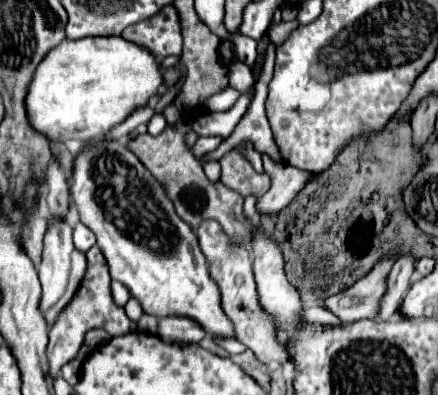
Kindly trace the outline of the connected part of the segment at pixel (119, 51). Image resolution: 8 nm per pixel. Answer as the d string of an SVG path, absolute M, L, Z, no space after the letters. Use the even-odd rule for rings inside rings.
M93 36L71 42L63 40L57 48L53 48L39 64L33 82L29 86L25 104L33 128L43 132L49 140L87 142L91 138L105 136L111 128L127 120L135 112L135 108L147 106L151 96L159 96L161 90L163 90L163 70L159 60L147 48L131 44L123 36Z

